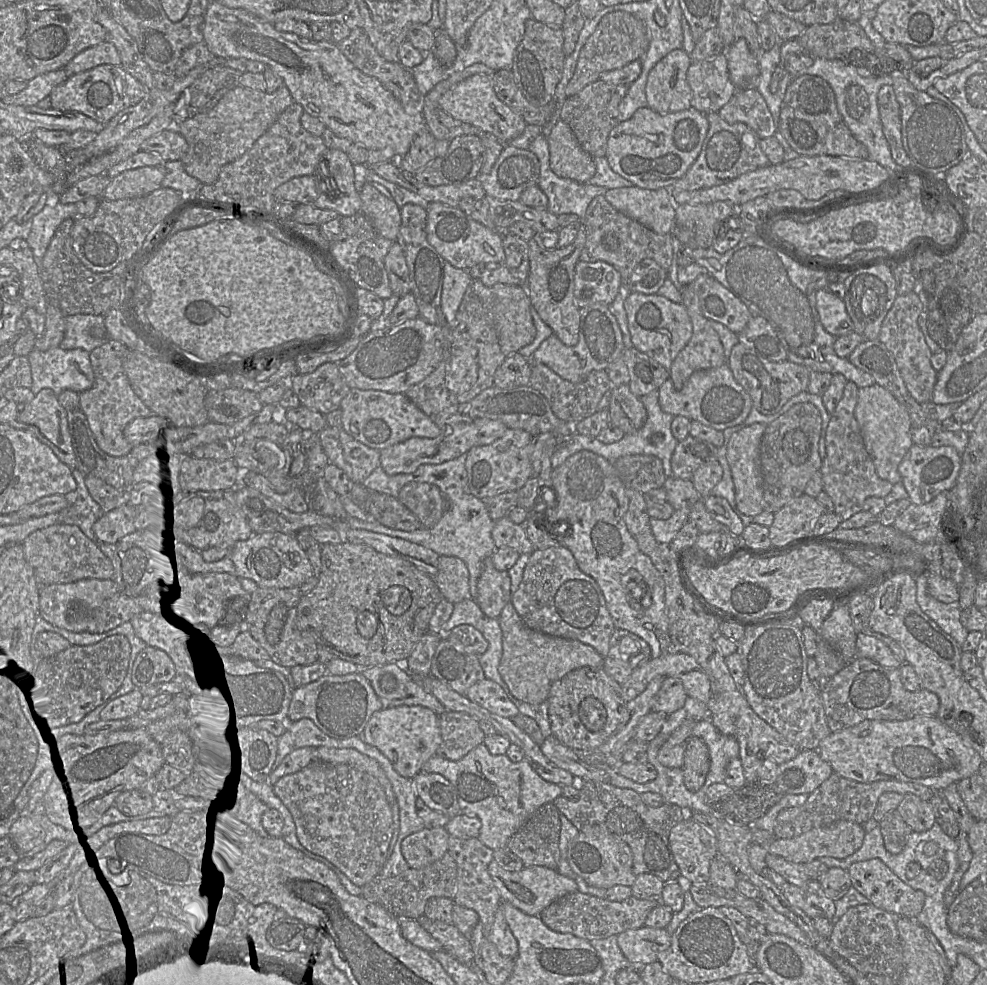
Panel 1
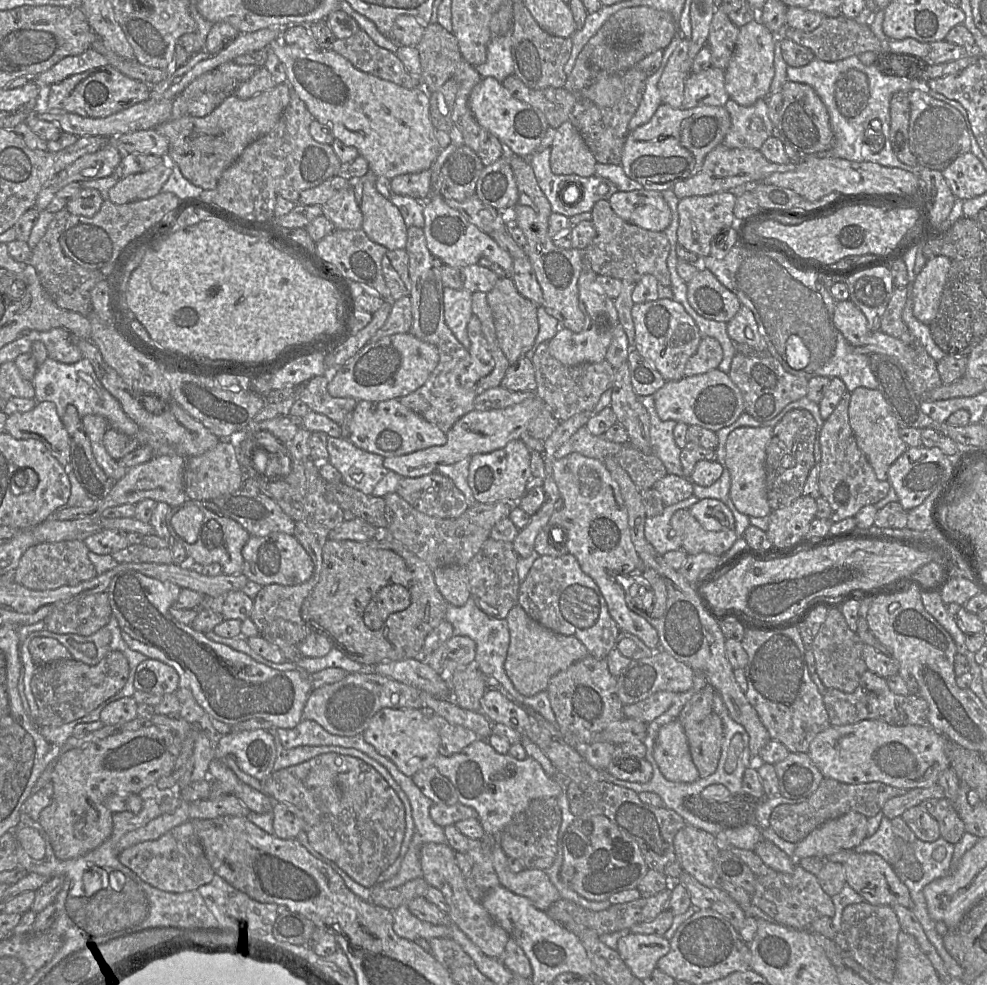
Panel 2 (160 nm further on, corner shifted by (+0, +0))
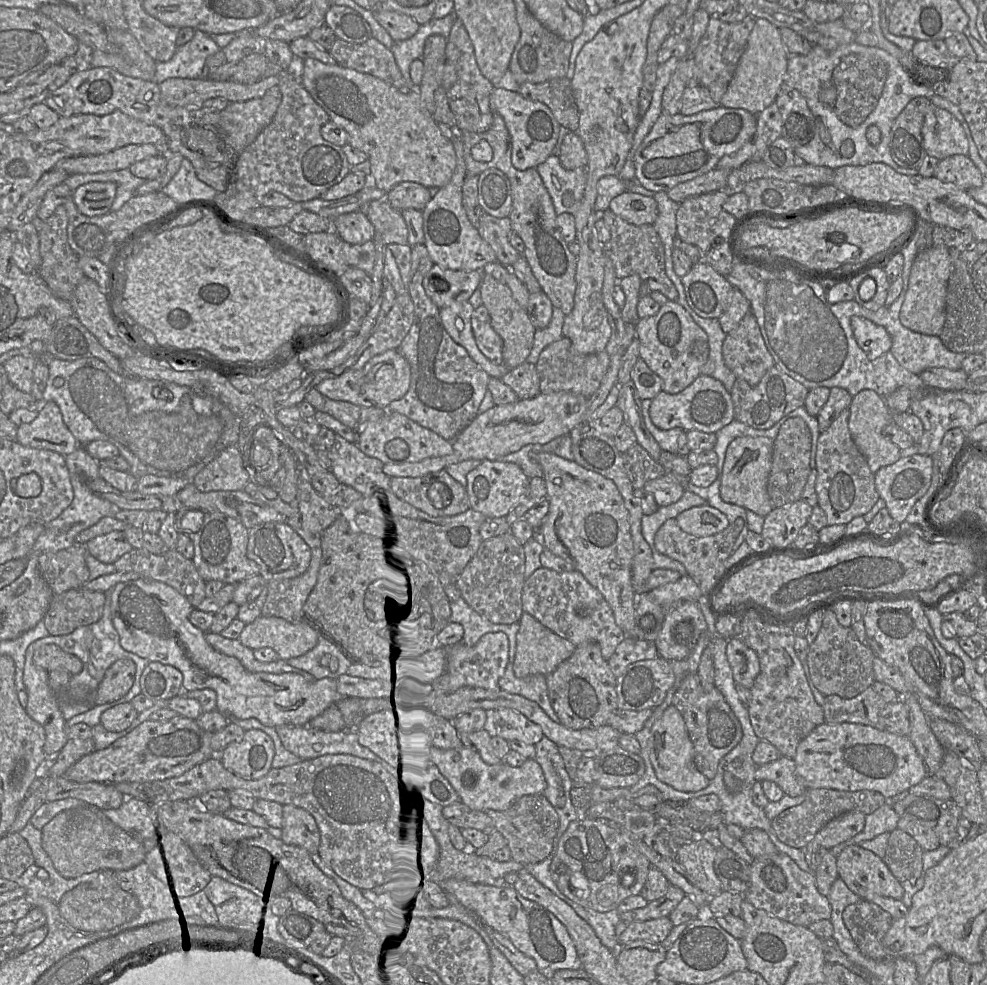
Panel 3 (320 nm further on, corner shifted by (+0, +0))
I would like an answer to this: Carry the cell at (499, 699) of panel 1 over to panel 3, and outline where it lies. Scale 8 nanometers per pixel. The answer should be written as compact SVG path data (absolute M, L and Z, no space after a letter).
M499 708L487 712L489 721L486 727L492 737L497 736L506 741L522 741L531 745L536 745L544 737L539 725L513 709Z

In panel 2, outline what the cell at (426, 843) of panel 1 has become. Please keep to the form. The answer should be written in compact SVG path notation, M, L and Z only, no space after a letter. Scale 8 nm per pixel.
M427 843L423 845L420 850L423 877L430 886L438 888L443 893L449 905L448 915L451 922L459 927L484 954L501 960L510 936L481 905L481 902L476 902L468 893L466 878L456 862L455 853L448 844Z

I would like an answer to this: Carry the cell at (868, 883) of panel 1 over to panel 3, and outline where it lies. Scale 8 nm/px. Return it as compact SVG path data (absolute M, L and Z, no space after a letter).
M849 845L836 857L839 877L861 900L880 895L901 900L904 889L883 859L860 845Z

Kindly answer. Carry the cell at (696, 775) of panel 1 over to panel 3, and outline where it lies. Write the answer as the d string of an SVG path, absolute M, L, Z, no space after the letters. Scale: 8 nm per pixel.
M695 673L686 675L675 692L672 705L682 714L689 737L694 746L694 764L709 780L716 772L719 761L742 739L740 721L716 688L705 689Z

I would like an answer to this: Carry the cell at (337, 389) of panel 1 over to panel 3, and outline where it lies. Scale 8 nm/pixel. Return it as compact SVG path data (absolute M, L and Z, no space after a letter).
M312 388L306 394L304 401L313 406L316 411L332 416L349 428L356 428L362 407L350 402L332 400L322 395L316 388Z

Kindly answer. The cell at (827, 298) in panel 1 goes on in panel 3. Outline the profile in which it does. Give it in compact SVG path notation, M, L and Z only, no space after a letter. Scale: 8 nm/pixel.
M852 316L850 323L859 347L869 359L876 359L890 351L892 340L883 326L861 316Z

